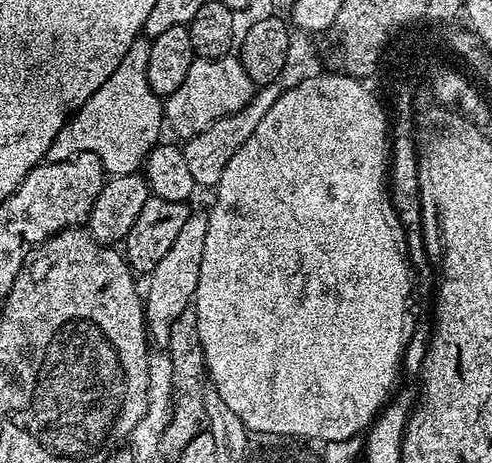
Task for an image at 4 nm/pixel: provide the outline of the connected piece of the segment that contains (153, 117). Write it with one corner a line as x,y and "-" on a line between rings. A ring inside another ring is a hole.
140,37
130,45
117,70
68,118
50,144
46,160
65,162
77,154
96,154
110,176
136,172
160,140
165,111
162,100
149,87
151,41

